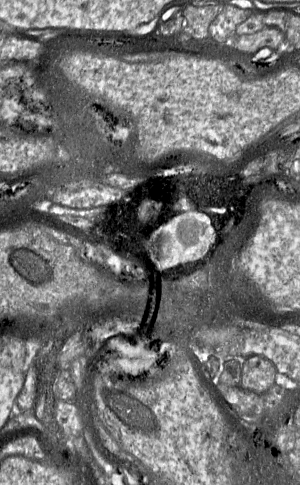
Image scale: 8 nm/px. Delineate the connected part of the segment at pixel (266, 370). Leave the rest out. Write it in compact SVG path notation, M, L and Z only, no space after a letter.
M258 355L243 359L240 387L244 390L264 394L275 383L277 370L273 363Z

